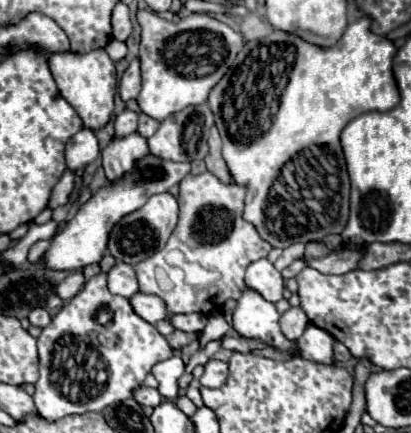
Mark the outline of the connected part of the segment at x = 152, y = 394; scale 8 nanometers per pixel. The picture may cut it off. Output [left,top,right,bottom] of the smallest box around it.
[133,387,161,407]

